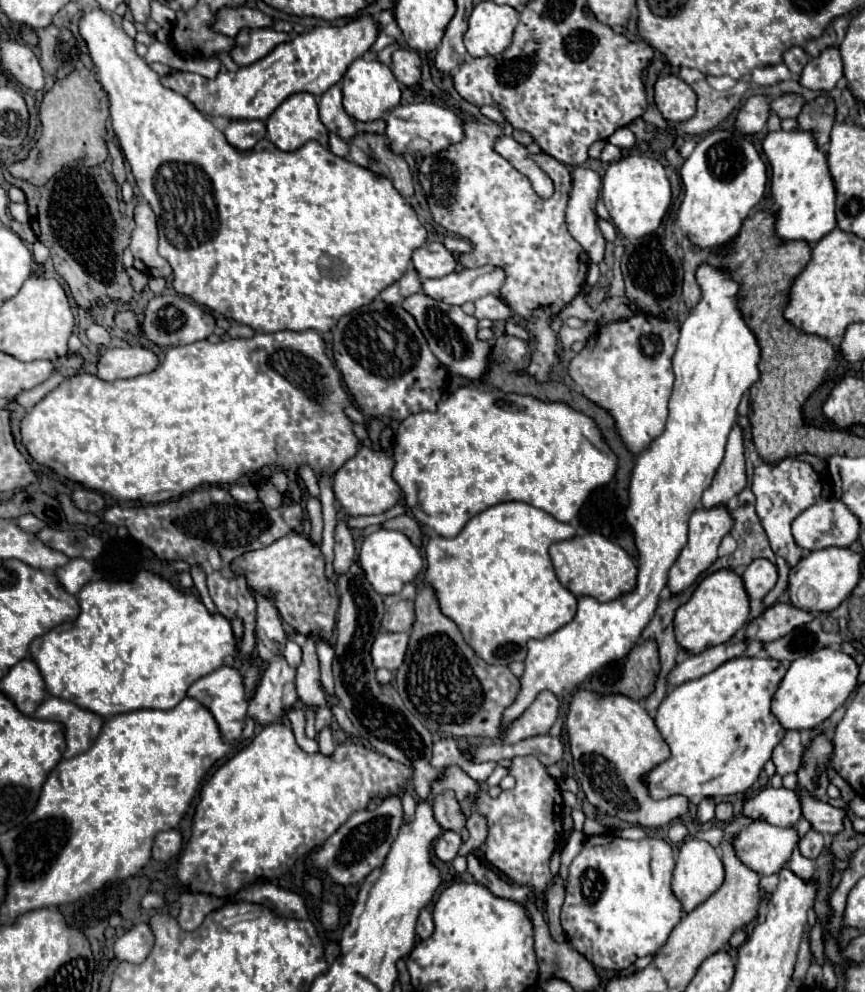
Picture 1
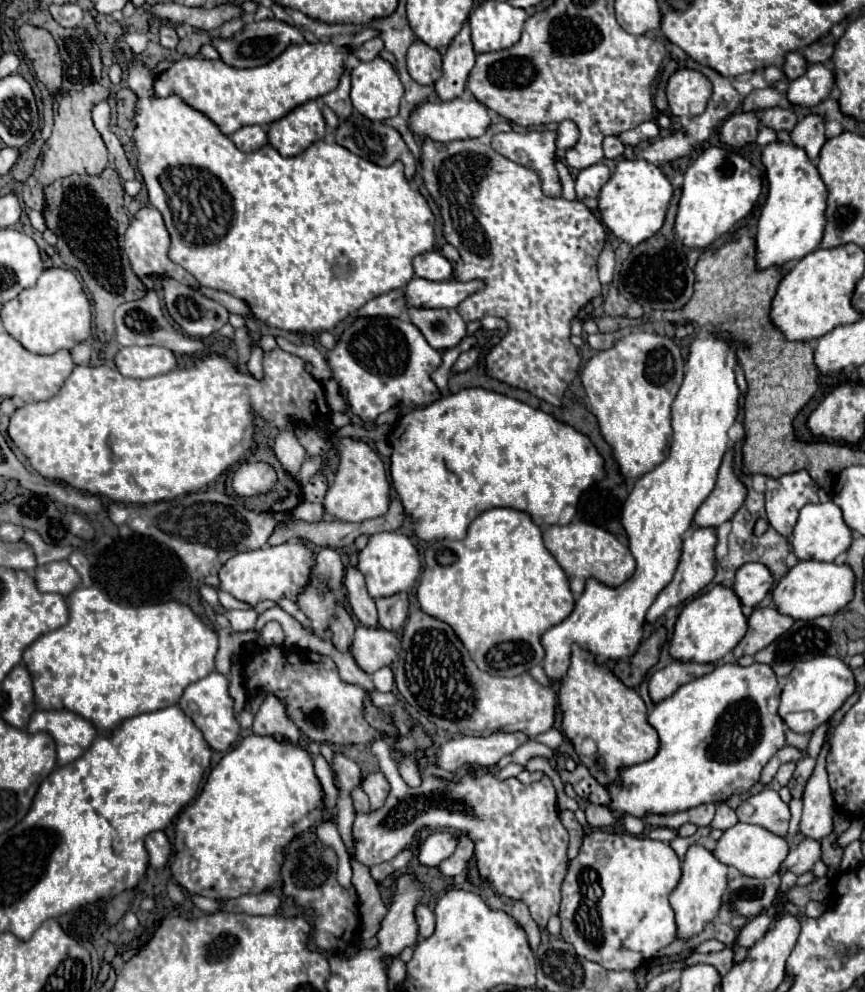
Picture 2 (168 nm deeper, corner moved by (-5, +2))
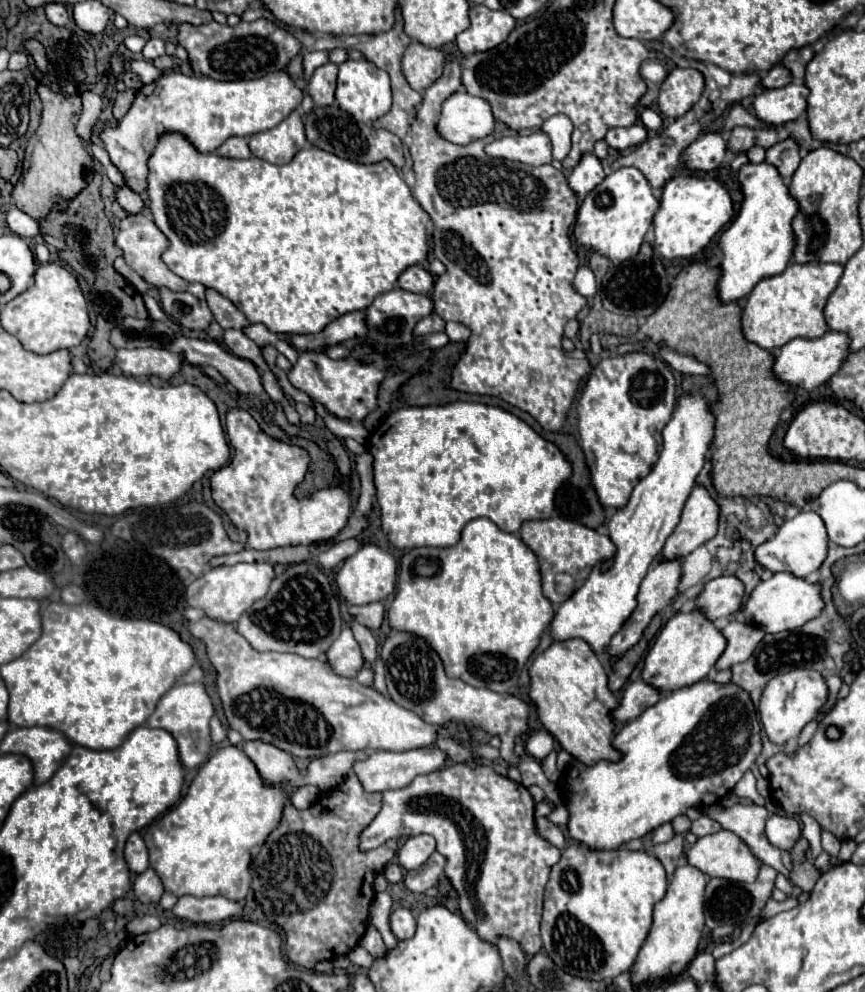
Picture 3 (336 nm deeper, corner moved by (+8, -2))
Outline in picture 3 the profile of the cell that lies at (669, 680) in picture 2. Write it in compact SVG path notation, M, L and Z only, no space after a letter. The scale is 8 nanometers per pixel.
M635 681L625 689L625 693L619 701L619 707L613 709L611 717L617 721L631 721L637 715L641 715L649 705L655 705L659 701L659 697L661 695L657 689L649 687L643 681Z

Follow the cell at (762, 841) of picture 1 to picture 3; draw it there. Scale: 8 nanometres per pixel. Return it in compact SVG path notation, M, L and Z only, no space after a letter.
M725 829L719 833L713 833L713 835L699 837L695 841L695 845L691 845L691 849L687 851L687 863L693 865L695 869L699 869L701 873L709 875L709 877L721 877L721 879L739 881L739 883L753 883L757 879L759 865L761 865L753 857L749 847L735 833L725 831Z

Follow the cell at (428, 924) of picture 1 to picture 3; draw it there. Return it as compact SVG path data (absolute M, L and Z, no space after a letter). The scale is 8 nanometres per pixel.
M395 909L389 917L389 925L391 925L391 931L393 935L401 941L401 939L411 939L415 935L415 929L417 929L417 923L415 923L415 917L411 915L409 909Z

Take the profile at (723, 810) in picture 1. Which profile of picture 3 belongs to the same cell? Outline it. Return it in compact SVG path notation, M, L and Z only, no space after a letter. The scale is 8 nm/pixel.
M701 815L699 819L695 819L691 823L691 833L695 833L697 837L705 837L705 835L717 833L719 829L721 829L721 825L717 821L713 821L711 817L707 817L707 815Z

